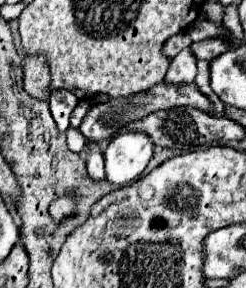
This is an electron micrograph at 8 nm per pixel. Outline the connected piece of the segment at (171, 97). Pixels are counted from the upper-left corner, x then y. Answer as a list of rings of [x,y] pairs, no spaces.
[[[160,81],[160,83],[152,85],[150,89],[140,91],[136,95],[132,95],[132,97],[118,97],[118,99],[110,99],[106,103],[94,105],[88,111],[88,115],[84,117],[84,121],[80,125],[80,131],[82,131],[82,135],[88,141],[98,141],[98,143],[100,141],[108,141],[112,135],[118,133],[118,129],[122,129],[122,127],[126,127],[126,125],[130,125],[130,123],[134,123],[134,121],[138,121],[138,119],[154,113],[154,111],[182,107],[182,105],[186,105],[186,107],[198,107],[202,111],[212,111],[210,101],[198,91],[198,87],[194,83],[186,83],[182,87],[176,87],[174,83],[166,83],[164,85],[164,81]]]

